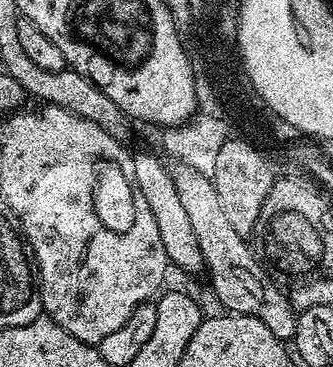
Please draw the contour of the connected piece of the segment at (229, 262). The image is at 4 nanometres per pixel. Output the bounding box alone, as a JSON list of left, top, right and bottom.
[175,166,298,342]

